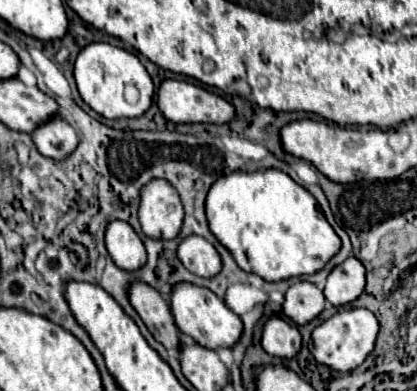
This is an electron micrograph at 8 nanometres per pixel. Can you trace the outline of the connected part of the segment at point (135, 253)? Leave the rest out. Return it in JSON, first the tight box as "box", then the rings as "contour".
{"box":[106,221,146,271],"contour":[[[112,221],[106,227],[106,247],[112,261],[124,271],[136,271],[146,263],[146,247],[142,239],[124,221]]]}

